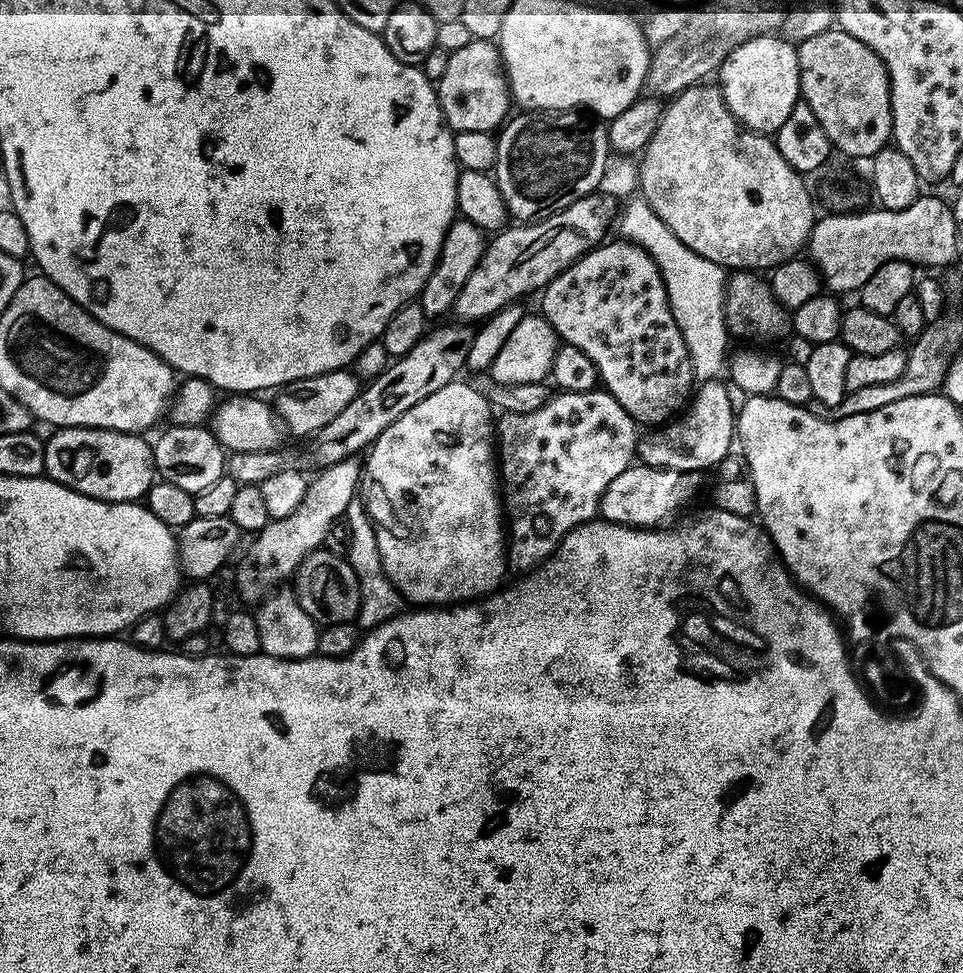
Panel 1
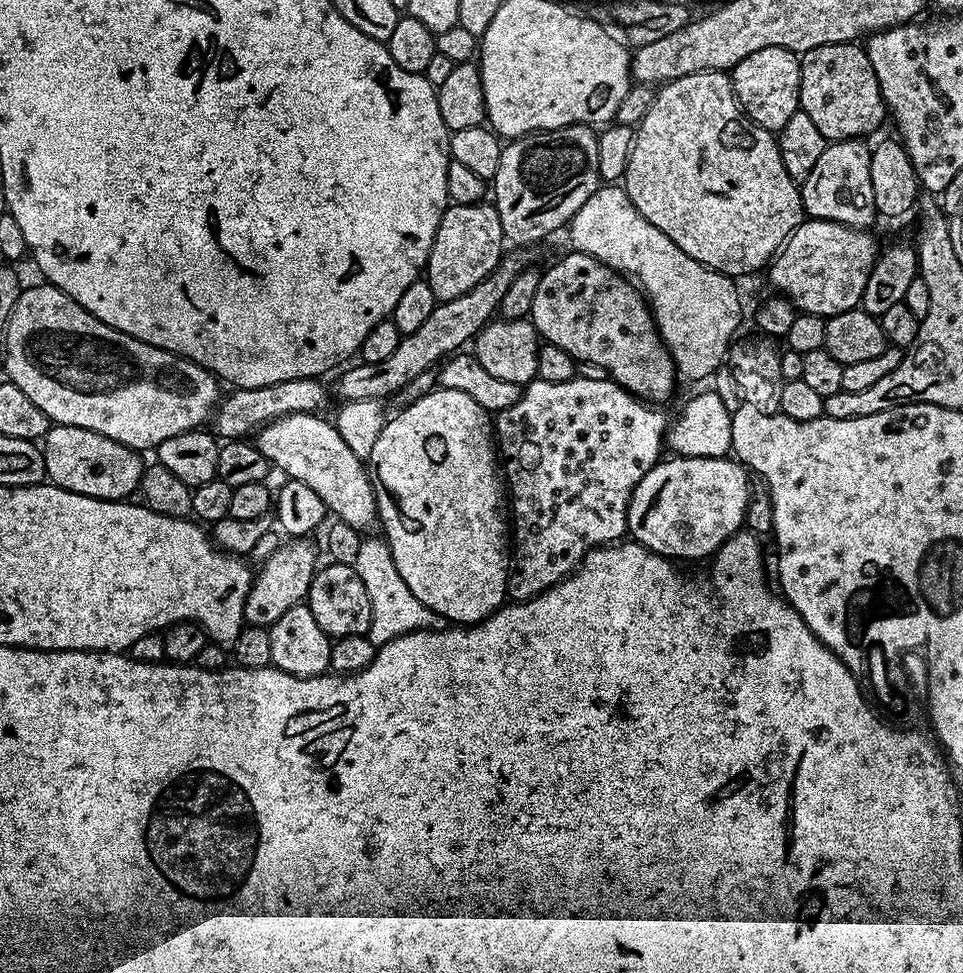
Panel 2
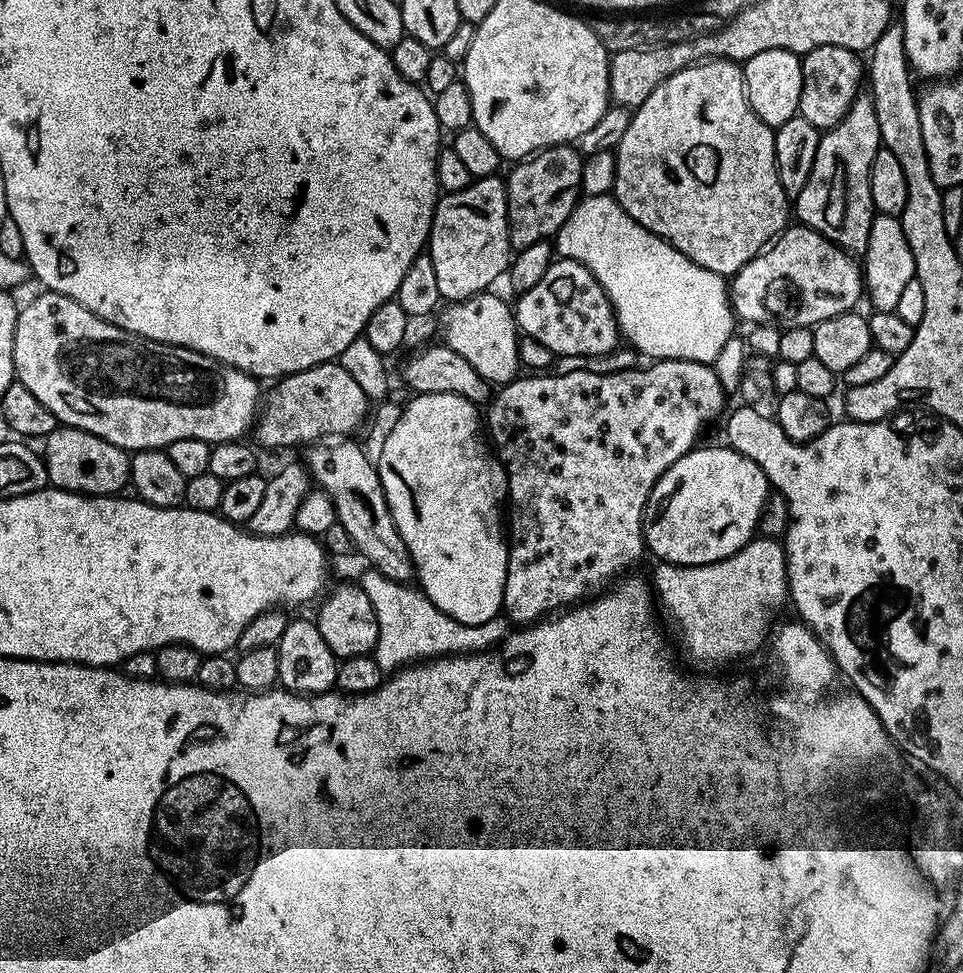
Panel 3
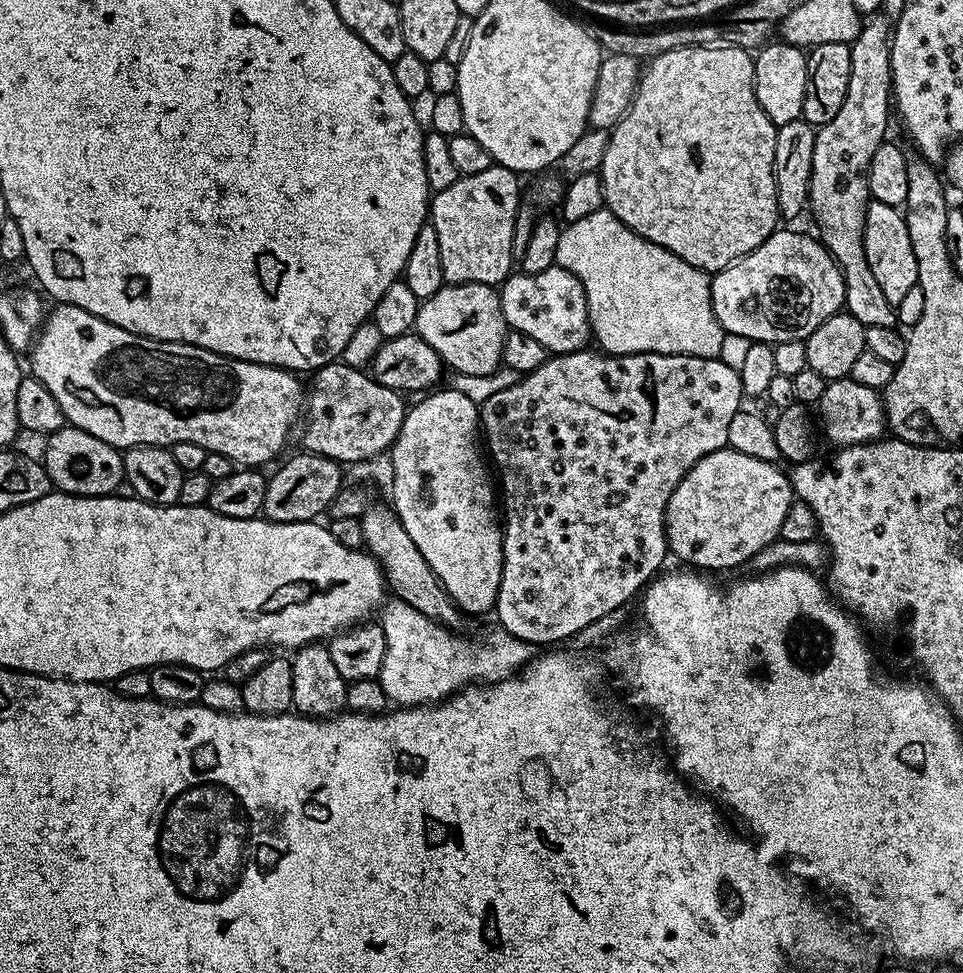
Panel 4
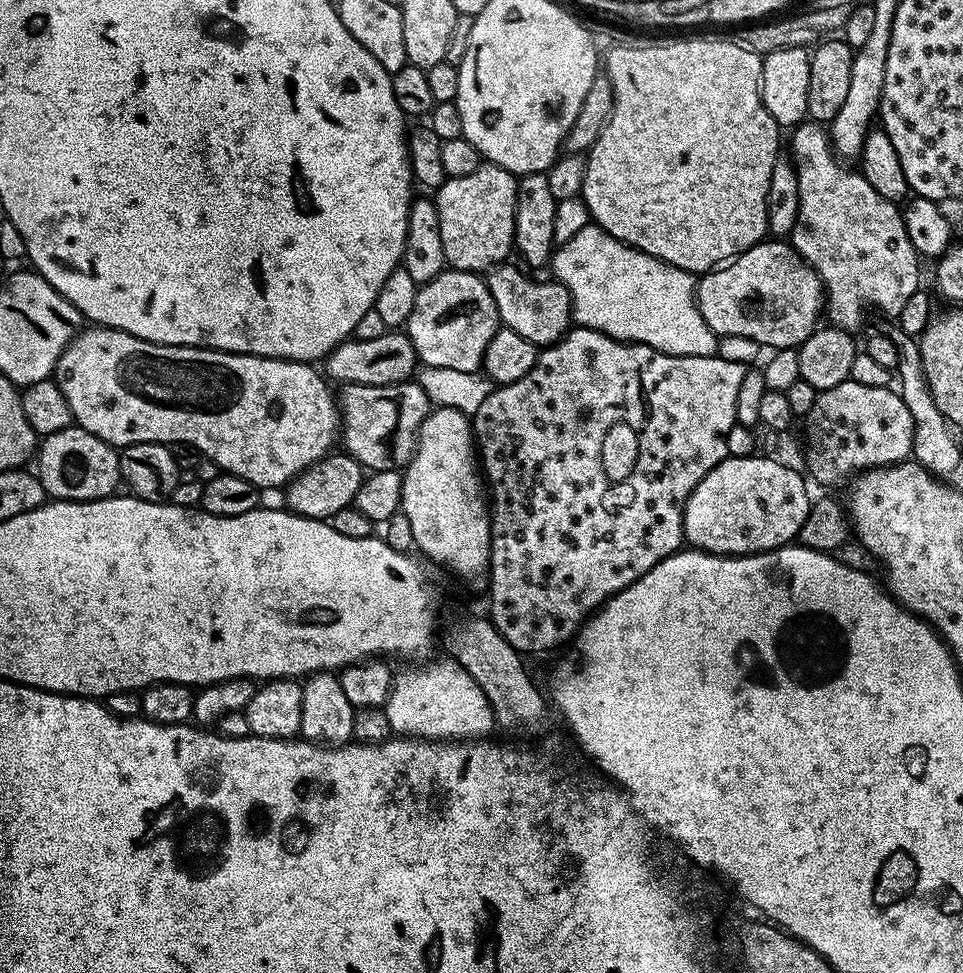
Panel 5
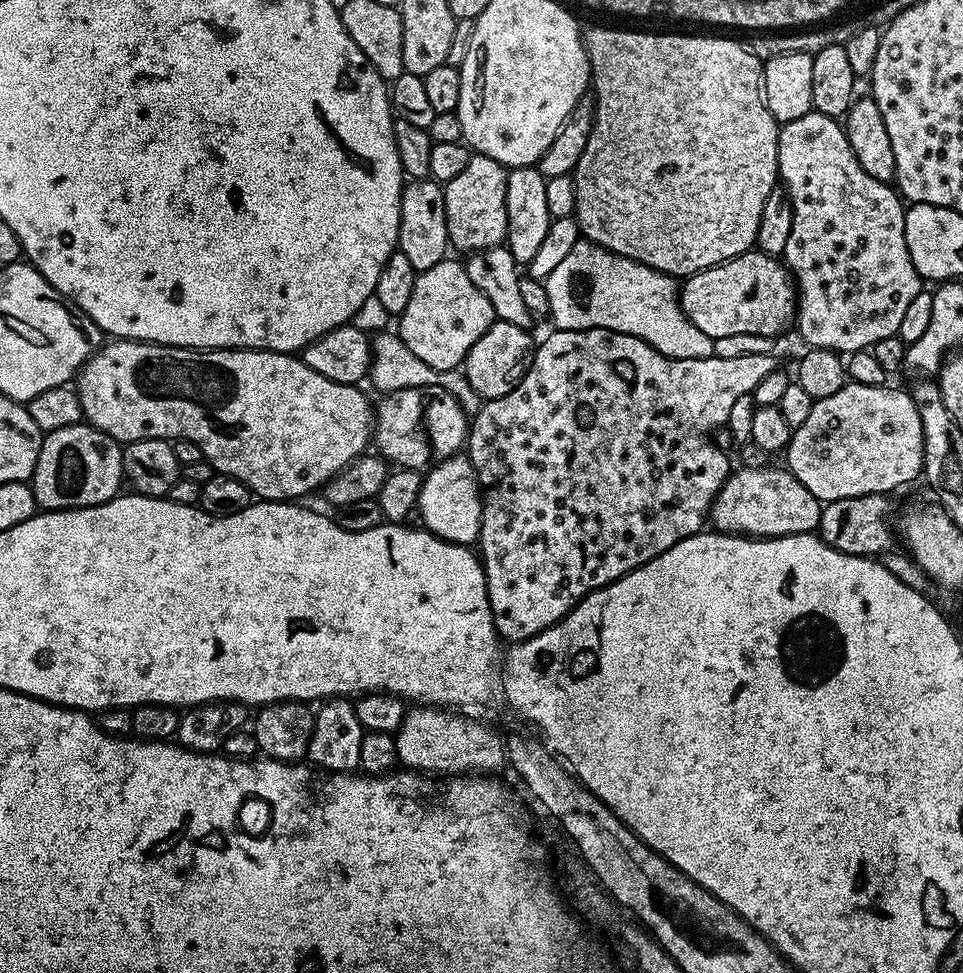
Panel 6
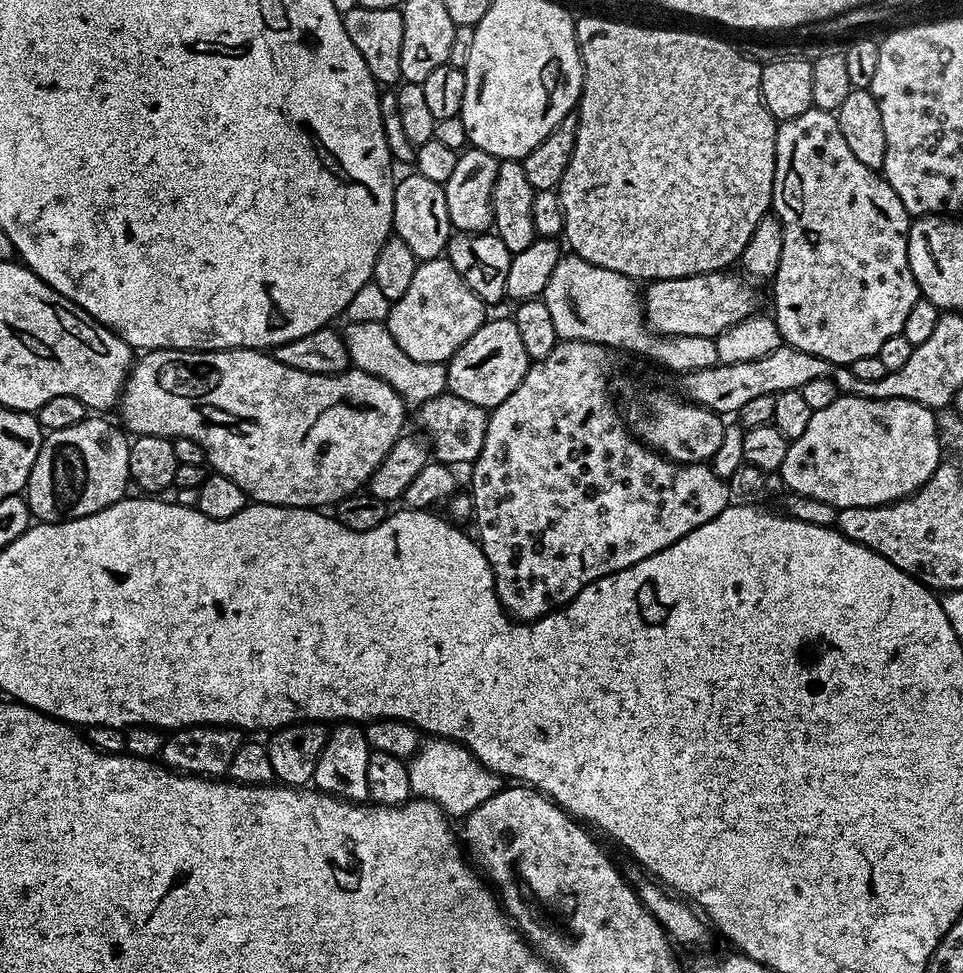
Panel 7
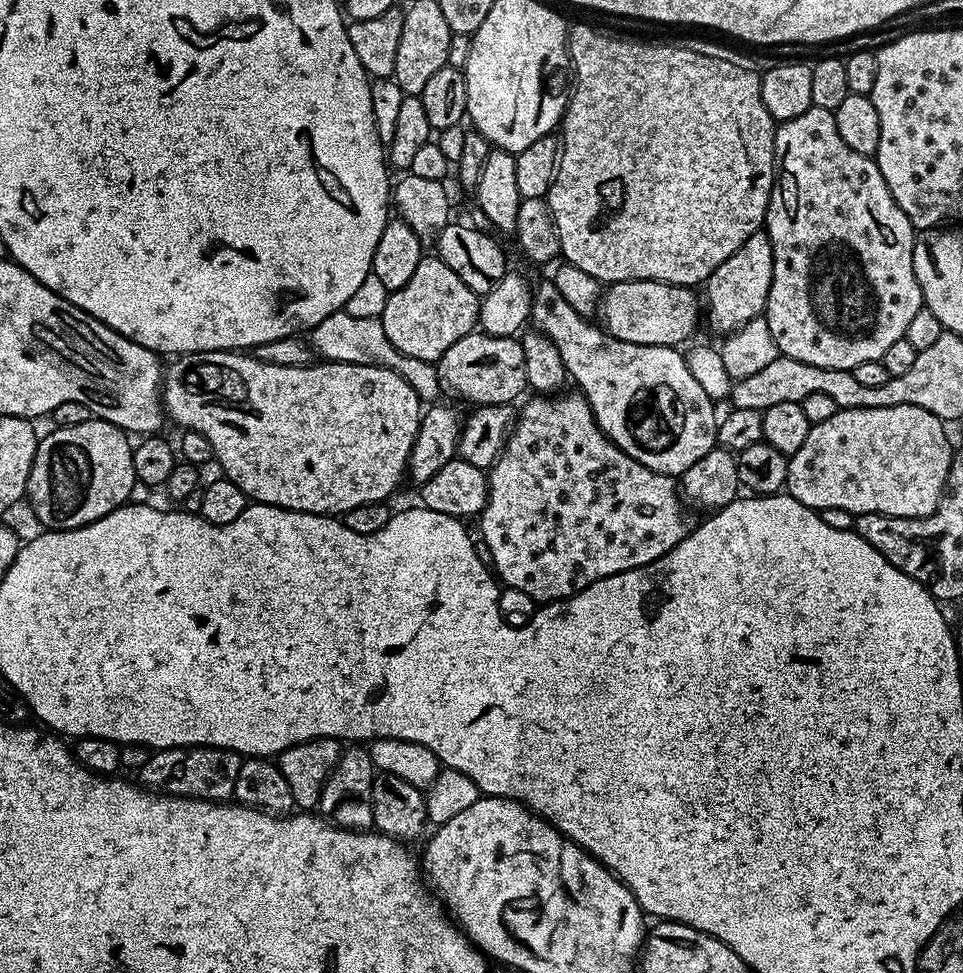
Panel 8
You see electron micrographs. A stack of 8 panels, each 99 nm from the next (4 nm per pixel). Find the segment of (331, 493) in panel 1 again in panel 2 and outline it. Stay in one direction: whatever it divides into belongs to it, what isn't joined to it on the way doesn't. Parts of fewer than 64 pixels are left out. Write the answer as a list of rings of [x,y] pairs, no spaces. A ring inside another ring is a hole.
[[[292,538],[287,542],[289,544],[284,544],[269,554],[268,561],[261,566],[260,573],[244,600],[244,616],[248,624],[270,626],[278,618],[282,618],[286,610],[301,603],[308,595],[310,582],[318,567],[316,548],[308,538]]]

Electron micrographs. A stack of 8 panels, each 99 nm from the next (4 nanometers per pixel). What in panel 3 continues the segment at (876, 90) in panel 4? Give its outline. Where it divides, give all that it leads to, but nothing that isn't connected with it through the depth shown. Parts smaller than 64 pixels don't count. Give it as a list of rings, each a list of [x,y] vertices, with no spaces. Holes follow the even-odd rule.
[[[861,94],[842,119],[821,135],[814,166],[810,166],[810,178],[806,178],[802,194],[794,198],[795,219],[797,216],[803,227],[813,228],[849,254],[867,252],[874,219],[870,166],[874,166],[874,154],[878,154],[881,147],[874,102],[871,95]]]

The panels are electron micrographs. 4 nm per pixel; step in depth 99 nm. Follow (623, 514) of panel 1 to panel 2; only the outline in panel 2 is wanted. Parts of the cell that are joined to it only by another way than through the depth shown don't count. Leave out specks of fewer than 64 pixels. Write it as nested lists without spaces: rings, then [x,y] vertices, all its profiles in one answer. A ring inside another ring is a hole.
[[[673,455],[661,459],[637,482],[627,507],[627,531],[631,539],[644,548],[666,556],[673,561],[700,560],[711,557],[737,532],[745,527],[745,516],[750,501],[748,476],[745,465],[735,458],[684,457]]]

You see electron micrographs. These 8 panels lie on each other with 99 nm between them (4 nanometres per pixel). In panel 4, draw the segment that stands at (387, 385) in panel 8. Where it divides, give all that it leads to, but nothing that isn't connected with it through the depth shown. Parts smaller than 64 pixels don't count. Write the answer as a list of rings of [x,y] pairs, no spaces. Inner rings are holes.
[[[57,303],[55,307],[56,309],[54,309],[53,312],[51,309],[51,311],[47,313],[46,319],[44,321],[44,327],[39,335],[37,335],[30,349],[30,357],[32,356],[32,368],[30,368],[31,375],[36,376],[38,378],[38,382],[42,382],[42,386],[46,386],[46,390],[50,390],[50,394],[54,394],[54,399],[58,401],[58,406],[62,406],[62,414],[64,415],[65,421],[67,421],[67,423],[71,425],[71,427],[86,430],[86,434],[94,434],[94,438],[102,438],[102,442],[111,444],[112,447],[117,450],[137,448],[140,444],[159,444],[161,446],[171,446],[177,444],[178,442],[194,442],[194,446],[202,446],[207,450],[207,452],[222,454],[226,458],[230,458],[233,465],[259,469],[261,466],[264,466],[260,464],[270,463],[271,460],[274,459],[275,456],[283,450],[284,443],[287,442],[288,435],[290,435],[292,432],[292,427],[294,427],[295,424],[297,427],[298,421],[301,419],[302,405],[306,400],[306,392],[303,387],[300,389],[301,377],[295,372],[290,372],[286,368],[275,368],[274,366],[255,364],[254,362],[246,362],[245,360],[232,360],[228,356],[220,356],[219,354],[217,354],[217,352],[211,352],[210,350],[206,350],[205,348],[200,348],[197,344],[181,344],[179,340],[153,340],[150,336],[139,336],[138,334],[134,334],[130,330],[122,330],[122,326],[114,326],[110,322],[106,322],[102,318],[98,318],[94,314],[90,314],[86,310],[82,310],[81,308],[74,306],[73,304]]]

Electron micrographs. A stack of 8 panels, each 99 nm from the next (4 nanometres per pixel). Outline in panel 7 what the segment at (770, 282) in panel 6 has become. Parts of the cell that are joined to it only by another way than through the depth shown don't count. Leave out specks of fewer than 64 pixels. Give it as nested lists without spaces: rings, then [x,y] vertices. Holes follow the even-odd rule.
[[[721,270],[686,278],[651,281],[642,292],[644,319],[648,327],[661,336],[717,338],[728,328],[742,323],[757,311],[756,292],[743,275],[735,276],[734,273],[732,270]]]

